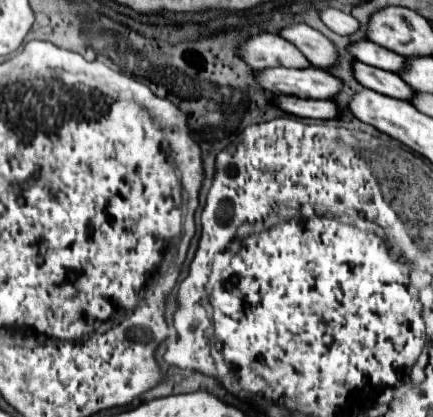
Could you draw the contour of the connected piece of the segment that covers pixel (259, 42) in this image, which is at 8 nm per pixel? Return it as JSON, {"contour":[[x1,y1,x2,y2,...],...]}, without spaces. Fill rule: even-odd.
{"contour":[[261,34,249,38,243,42,239,56,257,72,277,66,311,68,311,62,301,54,301,50,277,34]]}

